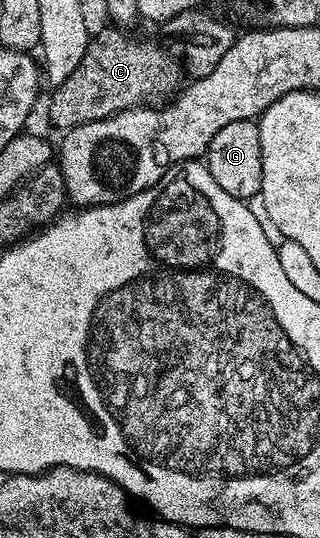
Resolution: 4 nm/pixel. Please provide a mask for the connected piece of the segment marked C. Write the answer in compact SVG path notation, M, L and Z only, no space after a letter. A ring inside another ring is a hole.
M107 26L93 35L77 69L61 85L51 89L48 116L63 130L101 120L127 108L156 106L181 91L182 64L160 44L131 36L120 26Z

